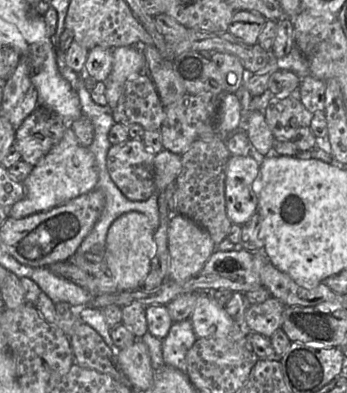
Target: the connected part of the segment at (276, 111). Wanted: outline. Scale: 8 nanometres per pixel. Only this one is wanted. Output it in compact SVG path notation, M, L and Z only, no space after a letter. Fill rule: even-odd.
M270 95L265 118L274 138L292 140L300 128L310 126L313 113L292 96L275 98Z

